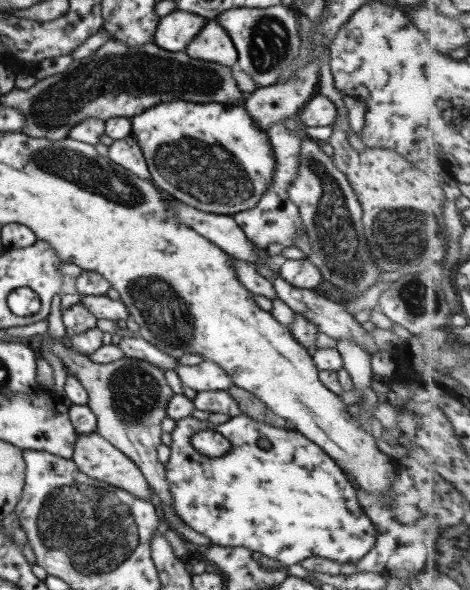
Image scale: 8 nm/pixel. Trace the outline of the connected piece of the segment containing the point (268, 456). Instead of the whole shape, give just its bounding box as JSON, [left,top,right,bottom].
[165,416,377,568]

